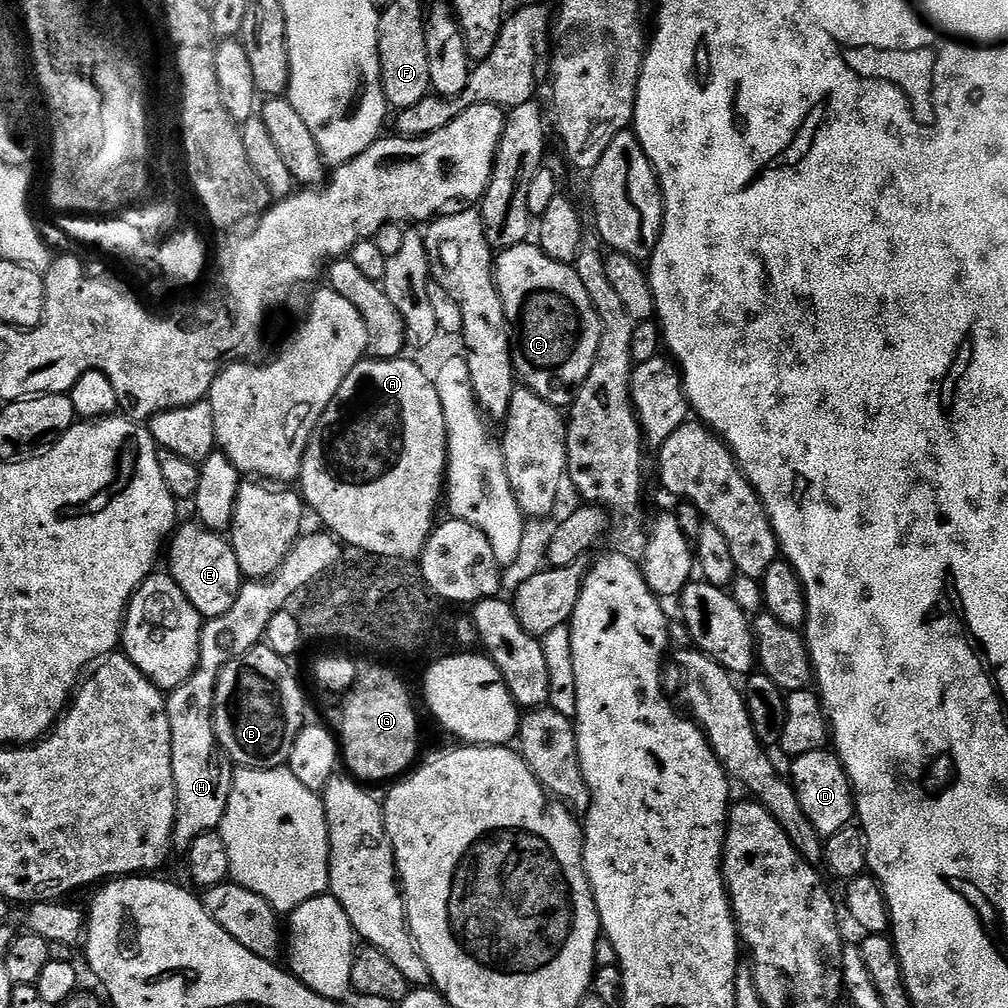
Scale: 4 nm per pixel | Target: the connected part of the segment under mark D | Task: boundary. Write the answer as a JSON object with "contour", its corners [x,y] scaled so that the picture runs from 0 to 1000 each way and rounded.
{"contour":[[[813,742],[804,748],[796,748],[785,755],[784,777],[790,786],[792,800],[796,800],[804,819],[814,831],[831,827],[842,820],[849,810],[849,792],[845,789],[845,777],[828,745]]]}

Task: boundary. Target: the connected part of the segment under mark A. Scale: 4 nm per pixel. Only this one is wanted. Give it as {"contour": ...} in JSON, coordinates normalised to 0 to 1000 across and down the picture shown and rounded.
{"contour":[[[362,355],[356,357],[343,371],[343,379],[335,383],[335,391],[323,403],[319,415],[313,420],[312,431],[304,442],[304,450],[300,454],[300,466],[296,477],[297,487],[300,489],[302,499],[307,505],[313,507],[313,512],[322,520],[324,527],[332,532],[334,536],[345,540],[349,544],[358,544],[358,549],[372,554],[382,552],[392,556],[404,556],[406,558],[416,557],[417,551],[421,549],[423,538],[429,532],[429,525],[434,519],[433,503],[438,503],[438,493],[442,488],[442,469],[444,467],[444,432],[442,431],[442,415],[438,411],[438,395],[435,395],[430,374],[424,373],[409,357],[394,355],[392,357],[371,357]]]}

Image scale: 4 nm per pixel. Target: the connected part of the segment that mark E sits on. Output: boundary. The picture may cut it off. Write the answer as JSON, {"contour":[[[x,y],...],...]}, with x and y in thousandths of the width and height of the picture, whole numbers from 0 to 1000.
{"contour":[[[196,518],[189,519],[180,519],[174,525],[165,548],[165,556],[167,552],[165,563],[173,573],[173,577],[181,581],[181,589],[188,593],[188,597],[199,611],[203,613],[219,611],[232,601],[238,588],[240,572],[236,554],[232,554],[229,539],[219,529],[209,528]]]}

